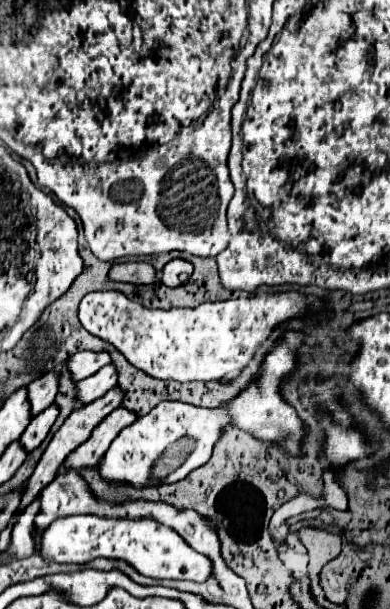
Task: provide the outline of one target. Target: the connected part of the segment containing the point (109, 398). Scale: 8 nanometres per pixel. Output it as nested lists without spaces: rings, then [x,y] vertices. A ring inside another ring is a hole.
[[[117,387],[115,389],[111,389],[111,391],[107,391],[101,399],[97,399],[97,401],[93,401],[93,403],[89,403],[89,405],[85,405],[85,407],[81,407],[81,409],[75,409],[67,419],[65,419],[65,423],[61,425],[61,429],[53,435],[53,439],[51,439],[51,443],[49,443],[49,447],[45,449],[45,453],[43,453],[43,457],[41,457],[41,461],[37,463],[37,467],[35,467],[35,471],[33,471],[33,475],[29,477],[29,481],[25,483],[25,489],[23,489],[23,495],[21,495],[21,503],[19,503],[19,507],[17,507],[17,511],[23,511],[29,503],[33,503],[33,499],[37,499],[37,495],[39,495],[39,491],[43,489],[43,487],[47,487],[55,477],[57,477],[57,471],[59,471],[59,467],[61,467],[61,463],[67,459],[67,455],[71,453],[71,451],[75,451],[81,443],[85,443],[89,437],[91,437],[91,433],[93,433],[93,429],[113,411],[113,409],[117,409],[121,405],[121,393],[117,391]]]

